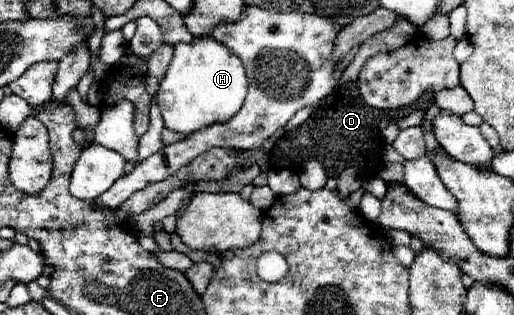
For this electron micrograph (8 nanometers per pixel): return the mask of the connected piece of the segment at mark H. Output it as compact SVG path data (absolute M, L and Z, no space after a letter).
M196 38L192 44L178 44L166 76L158 88L158 106L164 126L176 134L190 136L212 124L228 122L240 108L248 92L244 64L236 54L224 50L214 38Z

